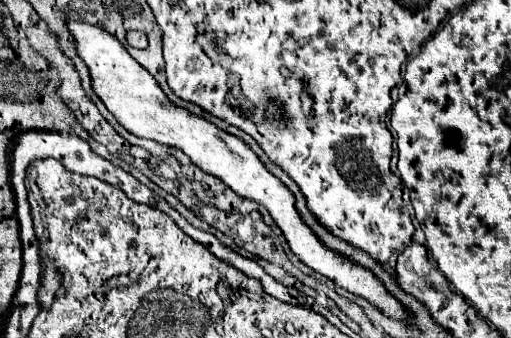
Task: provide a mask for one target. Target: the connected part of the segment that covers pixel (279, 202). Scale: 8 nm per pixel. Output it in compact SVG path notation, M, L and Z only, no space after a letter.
M67 20L65 26L75 40L77 56L89 68L91 86L93 86L95 94L103 100L107 110L117 118L117 122L125 130L129 130L135 136L149 138L149 140L155 140L155 142L165 144L165 146L181 148L203 172L207 172L211 176L217 176L231 190L235 190L239 196L249 198L249 200L265 206L267 212L271 214L271 218L275 220L275 224L281 228L291 252L303 264L307 264L311 270L331 278L341 288L345 288L345 290L349 290L357 296L367 298L369 302L379 306L391 318L399 320L399 318L409 316L403 310L403 306L383 288L383 284L369 270L345 260L341 254L325 248L319 242L319 238L305 226L305 222L297 214L293 194L285 188L285 184L281 180L277 180L263 166L263 162L257 158L257 154L253 150L249 150L243 140L219 130L209 120L205 120L201 116L195 116L195 114L187 112L185 108L179 108L179 106L171 104L167 100L167 96L163 94L163 90L159 88L159 84L155 82L155 78L143 66L139 66L139 62L135 62L127 54L125 46L117 38L113 38L109 32L101 30L99 26L85 24L85 22L75 22L75 20Z

